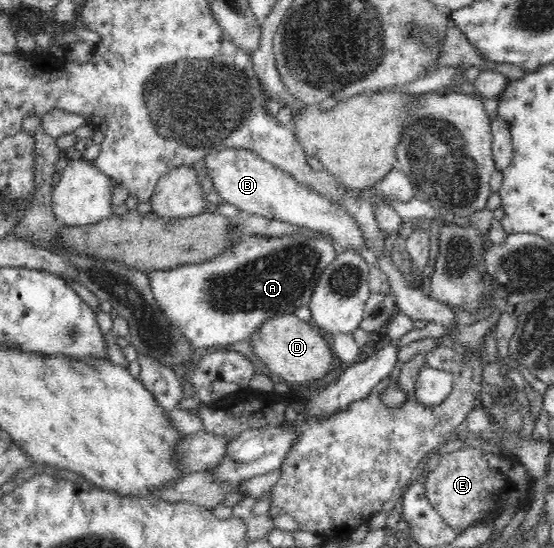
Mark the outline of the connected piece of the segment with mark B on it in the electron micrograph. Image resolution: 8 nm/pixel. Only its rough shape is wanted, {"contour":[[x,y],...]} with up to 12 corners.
{"contour":[[257,153],[206,154],[217,193],[242,215],[306,226],[364,249],[345,209]]}

